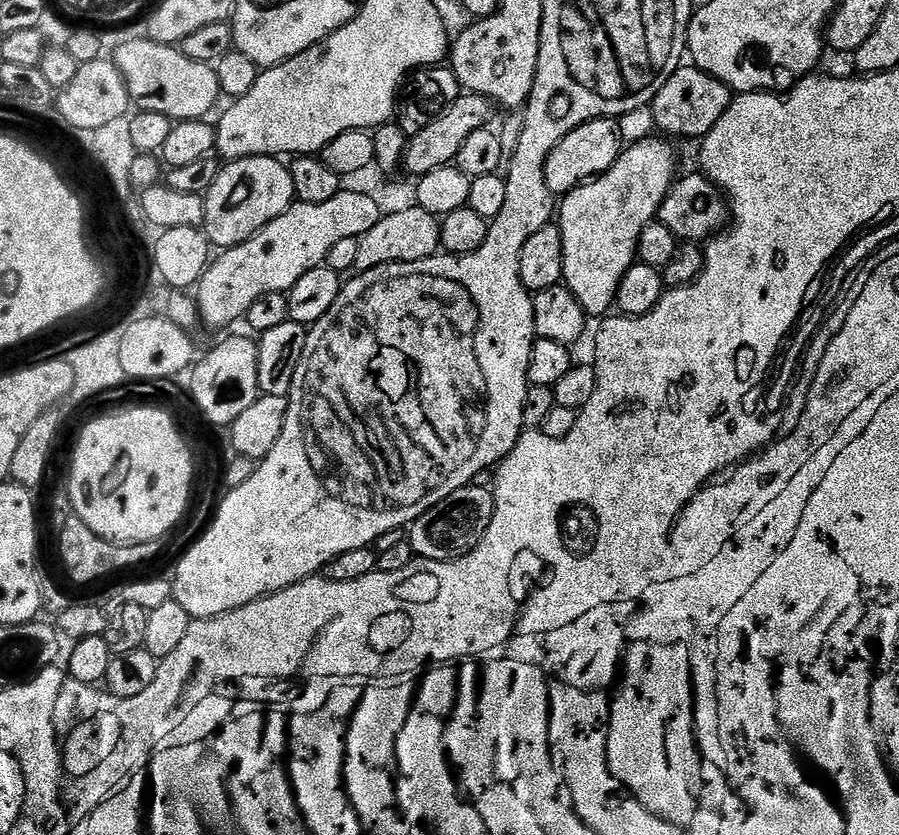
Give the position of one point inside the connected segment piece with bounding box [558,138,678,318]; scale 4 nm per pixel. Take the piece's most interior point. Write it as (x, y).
(602, 221)

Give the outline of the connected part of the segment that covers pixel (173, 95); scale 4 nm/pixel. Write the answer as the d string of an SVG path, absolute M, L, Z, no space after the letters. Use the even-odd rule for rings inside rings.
M147 38L124 40L117 46L114 59L128 87L128 99L139 111L166 114L173 122L202 120L209 115L207 112L215 106L216 99L221 99L215 67L212 64L194 62L194 58L186 58L179 47L171 44L159 44Z

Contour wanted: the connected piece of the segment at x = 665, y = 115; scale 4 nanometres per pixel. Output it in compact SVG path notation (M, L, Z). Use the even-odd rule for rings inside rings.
M681 66L666 82L666 86L662 86L662 90L658 90L650 107L657 129L665 137L696 136L695 138L703 138L710 130L714 130L718 118L722 118L722 114L726 114L733 99L732 89L727 88L718 78L706 74L695 66Z

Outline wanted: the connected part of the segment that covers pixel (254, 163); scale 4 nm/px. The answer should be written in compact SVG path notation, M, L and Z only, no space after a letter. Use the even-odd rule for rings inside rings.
M244 156L225 163L217 171L204 196L202 231L209 245L233 248L246 242L262 226L274 222L296 200L294 178L289 165L275 156ZM225 167L225 168L224 168Z

